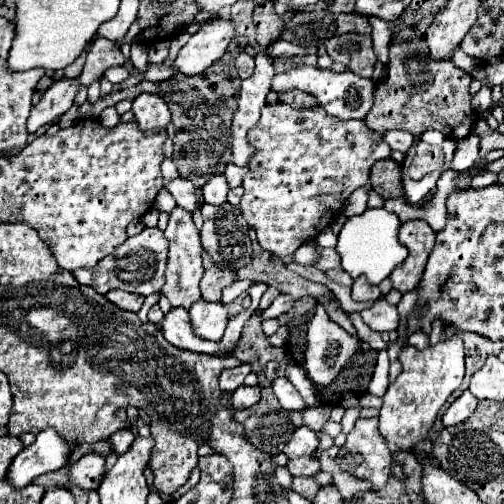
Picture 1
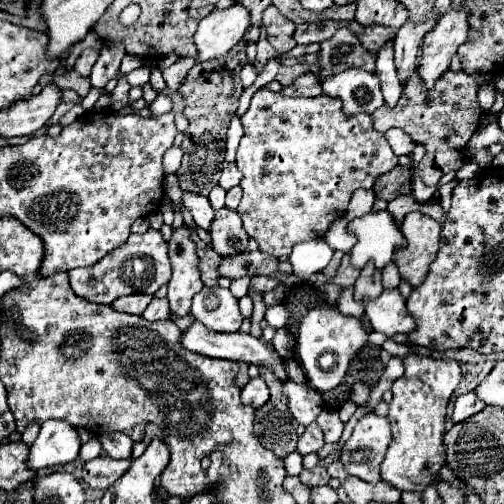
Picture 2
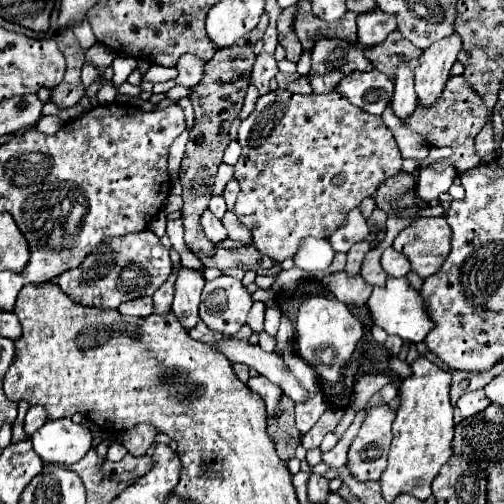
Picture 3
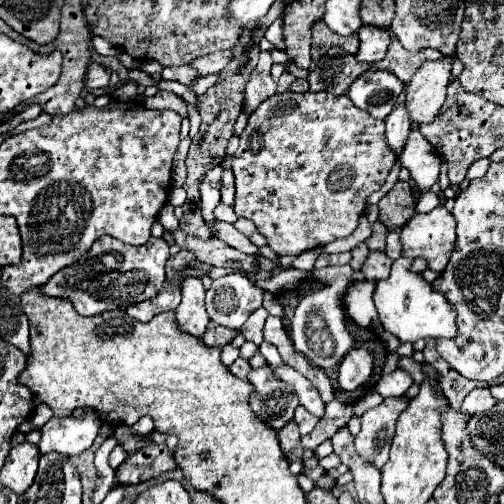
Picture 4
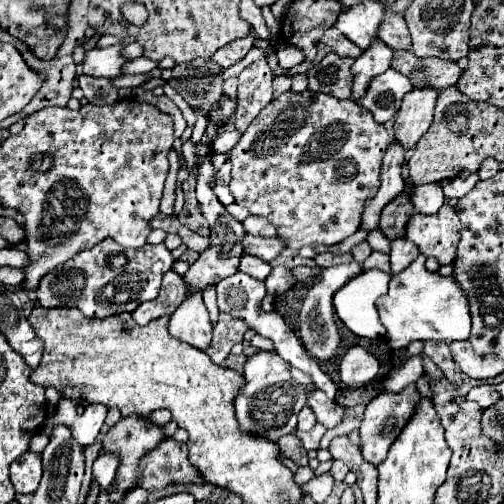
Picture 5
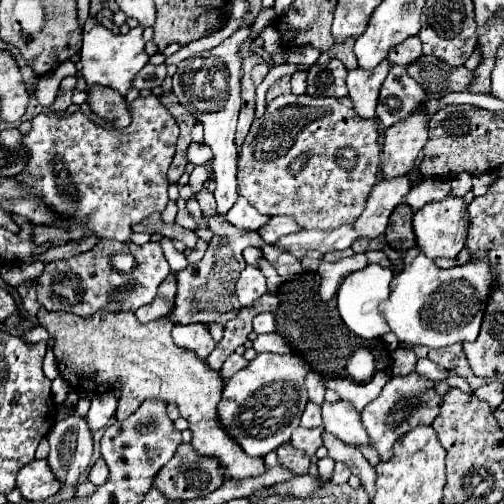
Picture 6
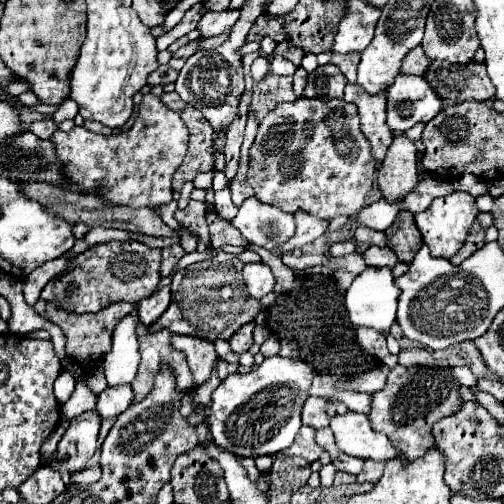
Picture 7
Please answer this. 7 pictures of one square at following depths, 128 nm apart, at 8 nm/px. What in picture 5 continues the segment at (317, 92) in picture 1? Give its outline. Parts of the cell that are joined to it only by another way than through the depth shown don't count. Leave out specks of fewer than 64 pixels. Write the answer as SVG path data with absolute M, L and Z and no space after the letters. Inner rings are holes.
M390 68L388 72L372 80L372 86L368 88L364 100L360 100L360 106L368 108L376 122L386 124L400 110L404 94L408 94L412 88L414 86L404 74Z

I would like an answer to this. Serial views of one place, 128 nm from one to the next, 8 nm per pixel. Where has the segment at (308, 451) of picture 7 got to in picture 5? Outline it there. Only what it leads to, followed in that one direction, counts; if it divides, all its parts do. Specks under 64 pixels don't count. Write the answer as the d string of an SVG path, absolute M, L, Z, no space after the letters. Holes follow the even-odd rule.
M316 424L310 432L296 432L296 436L302 440L306 450L318 450L318 444L320 444L320 438L324 436L324 432L326 432L326 428L322 424Z

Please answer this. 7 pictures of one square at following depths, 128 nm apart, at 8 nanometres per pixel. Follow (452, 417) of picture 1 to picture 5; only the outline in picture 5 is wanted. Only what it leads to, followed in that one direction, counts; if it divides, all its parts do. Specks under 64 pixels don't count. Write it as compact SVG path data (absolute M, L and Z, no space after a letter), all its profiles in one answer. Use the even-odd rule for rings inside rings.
M482 384L482 386L472 388L466 398L478 402L482 408L488 408L488 406L492 406L492 404L496 404L500 400L500 394L496 392L494 384Z

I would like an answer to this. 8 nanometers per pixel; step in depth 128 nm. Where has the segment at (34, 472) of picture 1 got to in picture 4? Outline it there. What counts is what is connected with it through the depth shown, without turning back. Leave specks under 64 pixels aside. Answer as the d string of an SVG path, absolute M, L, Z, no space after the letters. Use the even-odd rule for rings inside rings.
M84 412L80 418L52 416L42 428L40 454L58 452L64 456L78 456L88 450L100 430L102 422L96 412Z

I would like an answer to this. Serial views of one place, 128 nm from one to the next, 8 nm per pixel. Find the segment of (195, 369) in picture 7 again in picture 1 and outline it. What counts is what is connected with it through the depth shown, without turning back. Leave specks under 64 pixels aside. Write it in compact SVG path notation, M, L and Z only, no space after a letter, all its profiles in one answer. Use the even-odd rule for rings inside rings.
M176 208L170 214L166 238L170 242L170 254L168 254L168 268L166 268L166 284L162 288L162 294L170 300L174 308L190 308L196 300L200 300L200 280L204 274L202 266L202 246L200 246L200 234L192 222L192 214L184 212L184 208Z

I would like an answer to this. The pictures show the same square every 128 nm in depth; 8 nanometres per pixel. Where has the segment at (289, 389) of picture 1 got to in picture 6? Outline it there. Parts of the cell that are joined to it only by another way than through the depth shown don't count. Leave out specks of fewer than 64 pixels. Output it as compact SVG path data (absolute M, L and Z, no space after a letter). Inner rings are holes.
M314 402L306 404L306 410L302 414L302 422L300 426L304 428L312 428L312 426L322 426L322 414L320 414L320 406Z

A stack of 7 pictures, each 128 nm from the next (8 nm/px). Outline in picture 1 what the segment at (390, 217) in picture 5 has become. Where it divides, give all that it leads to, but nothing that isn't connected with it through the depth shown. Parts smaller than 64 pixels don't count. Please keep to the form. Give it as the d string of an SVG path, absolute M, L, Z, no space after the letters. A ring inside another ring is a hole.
M392 158L376 162L372 166L372 174L370 174L372 190L378 192L384 200L404 196L400 174L402 174L402 166L398 162L394 162Z

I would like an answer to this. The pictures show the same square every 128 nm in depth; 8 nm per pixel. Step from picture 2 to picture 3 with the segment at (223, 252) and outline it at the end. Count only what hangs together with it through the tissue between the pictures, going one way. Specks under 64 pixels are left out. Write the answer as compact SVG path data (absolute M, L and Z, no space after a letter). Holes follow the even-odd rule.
M226 212L226 216L222 218L222 224L224 224L224 228L228 230L228 238L240 240L240 242L244 242L244 244L252 242L252 232L236 218L234 212Z

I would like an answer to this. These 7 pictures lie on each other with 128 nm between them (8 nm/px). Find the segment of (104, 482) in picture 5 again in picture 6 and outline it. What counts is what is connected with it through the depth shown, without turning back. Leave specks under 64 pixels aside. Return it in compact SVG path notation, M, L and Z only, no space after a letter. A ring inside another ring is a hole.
M100 458L100 460L96 460L94 462L94 466L90 468L90 474L88 474L88 480L92 482L92 484L104 484L104 480L108 478L108 466L104 464L104 460Z

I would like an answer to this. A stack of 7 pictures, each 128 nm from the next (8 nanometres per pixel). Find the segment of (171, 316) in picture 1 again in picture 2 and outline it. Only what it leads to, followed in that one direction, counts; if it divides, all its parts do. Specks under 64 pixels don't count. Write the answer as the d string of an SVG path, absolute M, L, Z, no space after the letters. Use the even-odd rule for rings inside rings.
M194 322L194 326L182 334L182 344L184 348L188 348L190 352L202 354L202 356L210 356L210 358L224 358L224 360L234 360L234 362L246 362L246 364L254 364L254 366L264 366L270 368L274 372L274 376L280 382L288 380L288 374L284 370L284 360L276 354L276 350L272 346L262 344L258 338L254 338L252 334L242 334L242 332L214 332L210 328L206 328L200 322Z

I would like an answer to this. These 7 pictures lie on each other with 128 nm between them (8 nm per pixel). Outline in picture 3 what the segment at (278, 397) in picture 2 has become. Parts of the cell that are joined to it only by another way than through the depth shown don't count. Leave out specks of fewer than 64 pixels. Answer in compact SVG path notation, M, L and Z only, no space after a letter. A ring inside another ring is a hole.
M282 396L280 412L274 418L268 418L268 434L276 444L280 460L292 460L300 444L300 432L294 424L294 402L288 400L288 396Z

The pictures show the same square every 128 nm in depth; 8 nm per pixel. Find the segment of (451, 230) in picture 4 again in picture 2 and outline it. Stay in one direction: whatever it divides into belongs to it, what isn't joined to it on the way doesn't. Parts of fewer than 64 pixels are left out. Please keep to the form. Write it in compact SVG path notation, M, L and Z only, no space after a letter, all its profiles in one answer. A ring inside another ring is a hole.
M410 212L404 218L400 232L406 240L406 246L396 250L394 262L400 270L400 276L406 278L412 288L424 282L426 272L438 254L440 230L440 222L420 212Z

